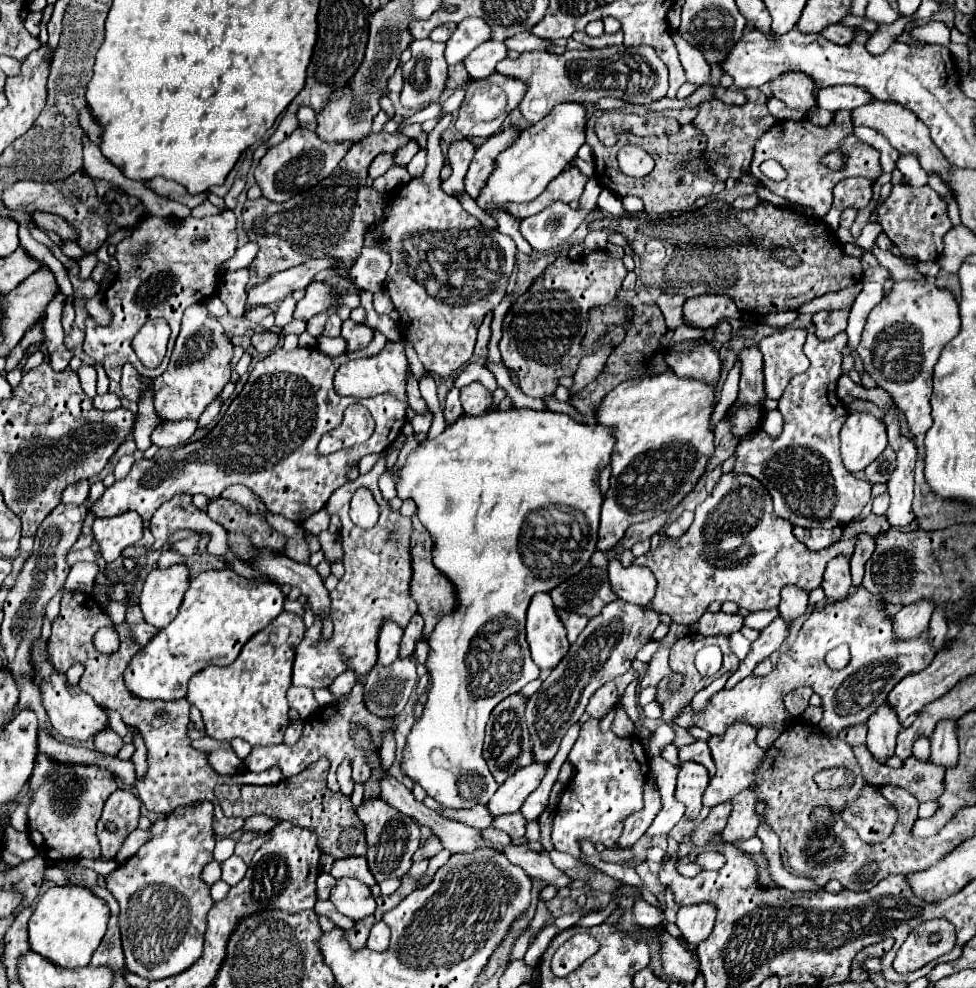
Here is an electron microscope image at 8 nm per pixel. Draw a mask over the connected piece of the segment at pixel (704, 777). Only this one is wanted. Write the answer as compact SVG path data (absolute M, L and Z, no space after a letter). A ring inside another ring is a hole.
M687 761L679 769L679 779L677 779L677 791L675 797L685 803L685 817L695 819L701 811L701 797L705 787L709 785L709 771L693 761Z

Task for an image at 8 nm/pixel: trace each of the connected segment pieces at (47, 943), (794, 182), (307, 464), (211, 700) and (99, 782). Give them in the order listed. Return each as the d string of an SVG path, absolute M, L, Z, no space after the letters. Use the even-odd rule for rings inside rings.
M85 885L51 887L35 905L29 919L29 947L31 951L43 955L51 963L63 969L85 967L91 961L95 947L99 947L109 919L109 907L103 899L97 899Z
M835 111L833 121L827 127L819 127L819 125L811 123L809 119L777 121L775 127L771 127L767 133L763 133L755 143L751 175L761 179L761 183L767 189L771 189L775 195L779 195L791 203L811 207L817 217L825 217L833 203L833 187L839 181L843 181L847 177L867 177L871 181L877 181L877 177L881 175L881 165L879 165L879 151L867 143L861 143L853 135L851 111ZM833 149L841 149L847 155L847 165L841 171L831 171L819 163L821 155L825 155ZM765 159L779 161L779 165L787 171L787 177L783 181L767 179L759 169L759 165Z
M375 331L373 339L367 347L363 347L361 351L343 353L339 357L327 357L317 345L297 347L297 349L291 349L291 351L285 351L283 347L275 347L275 351L271 355L267 355L265 359L261 359L255 365L255 369L251 371L243 391L231 401L227 413L213 427L213 431L205 437L205 441L201 439L197 443L187 443L187 445L177 447L173 451L167 449L161 455L157 453L153 459L135 461L131 471L123 479L115 481L111 487L107 487L105 493L89 507L89 511L93 513L93 517L113 517L113 515L121 515L121 513L127 513L127 511L137 511L141 515L141 519L149 521L151 515L165 501L173 499L179 493L189 493L189 495L201 493L207 499L217 499L225 487L241 483L241 485L249 487L265 503L267 511L283 515L283 517L287 517L295 523L303 523L307 517L311 517L313 513L317 513L319 509L325 507L327 499L331 497L331 493L335 489L339 489L341 485L347 483L345 475L347 475L347 465L351 461L357 463L361 457L365 457L369 453L385 451L401 433L401 427L405 423L405 405L403 405L403 401L399 401L391 393L381 393L381 395L371 397L371 399L361 399L361 403L371 411L371 415L375 419L375 433L365 443L339 450L331 453L331 455L319 455L317 453L317 443L323 437L323 433L337 427L343 419L345 407L357 401L357 399L351 399L351 397L339 397L335 393L333 373L343 363L347 363L351 359L377 355L383 349L383 343L385 343L385 335Z
M283 611L263 631L259 631L247 647L243 647L231 667L207 667L189 681L185 699L201 711L211 739L229 743L231 739L241 737L251 747L283 741L283 733L289 725L289 705L285 693L291 687L295 647L301 643L303 633L303 619L295 613Z
M39 753L37 767L31 777L31 789L35 791L35 797L27 815L29 837L37 847L37 855L43 855L49 861L99 859L101 851L95 835L95 825L101 817L107 797L117 791L113 773L97 765L65 767Z

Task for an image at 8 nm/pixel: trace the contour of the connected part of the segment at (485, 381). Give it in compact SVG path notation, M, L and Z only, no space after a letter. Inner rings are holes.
M469 363L469 365L461 371L461 375L457 377L455 385L457 385L457 387L465 387L465 385L469 385L469 383L473 383L473 381L479 381L479 383L485 385L489 391L495 391L495 389L497 389L495 377L493 377L485 367Z

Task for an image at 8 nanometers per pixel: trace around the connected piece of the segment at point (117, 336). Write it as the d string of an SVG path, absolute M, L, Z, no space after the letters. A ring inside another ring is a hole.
M223 211L221 215L203 217L195 221L183 221L175 217L147 217L143 219L129 237L117 245L119 271L111 287L105 291L107 307L113 313L113 321L107 327L97 325L91 317L85 321L85 343L83 351L95 361L103 363L109 379L119 381L125 363L131 363L145 377L159 377L167 365L173 351L175 337L179 335L183 311L199 301L209 299L217 291L219 273L217 269L235 255L237 233L233 211ZM141 247L147 247L145 255L135 255ZM151 319L165 319L171 327L169 347L163 363L155 369L141 365L139 357L133 355L131 341L135 333Z

